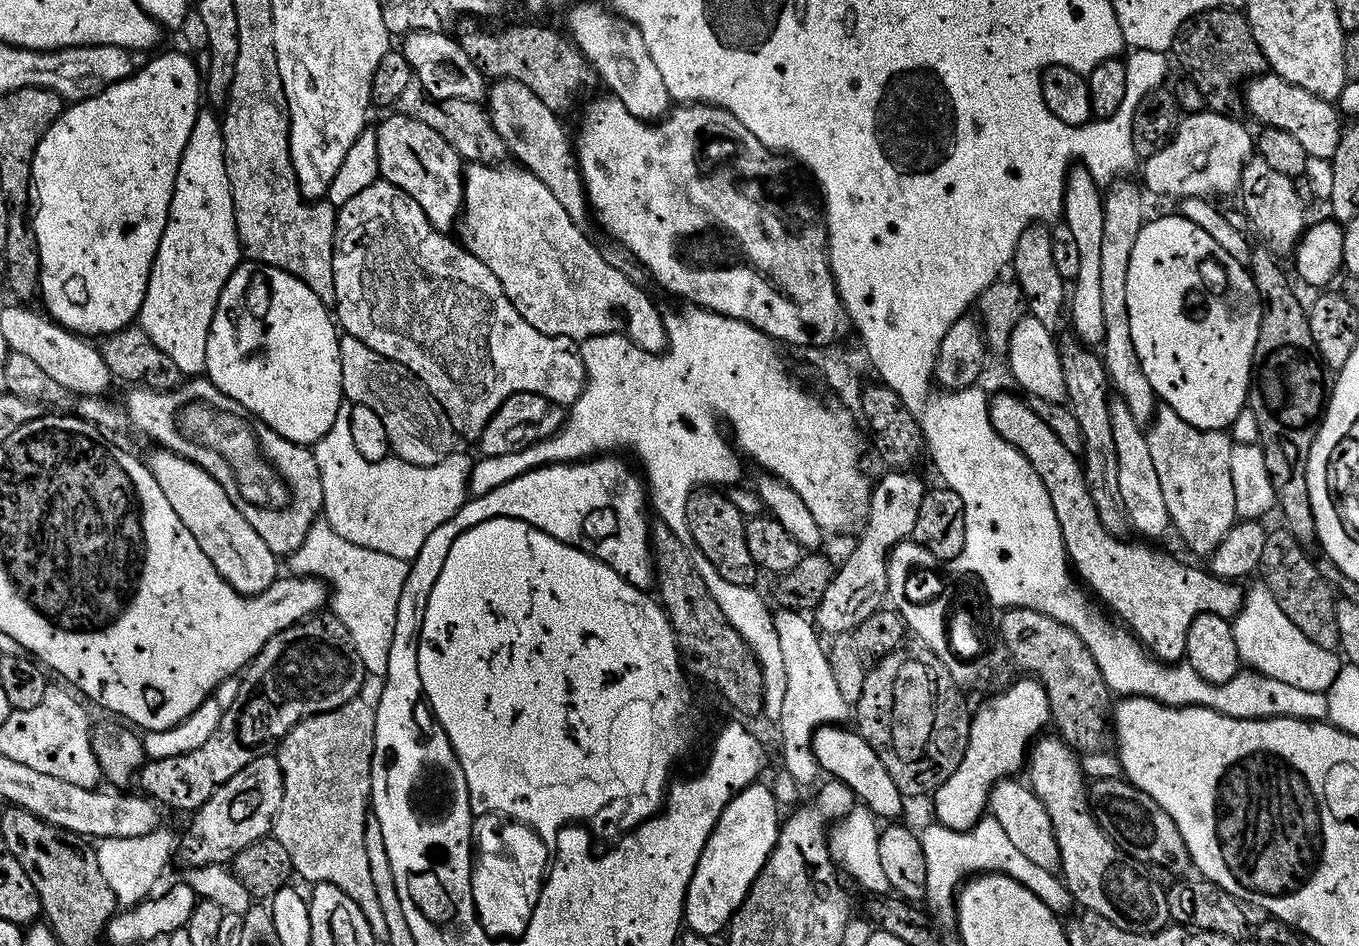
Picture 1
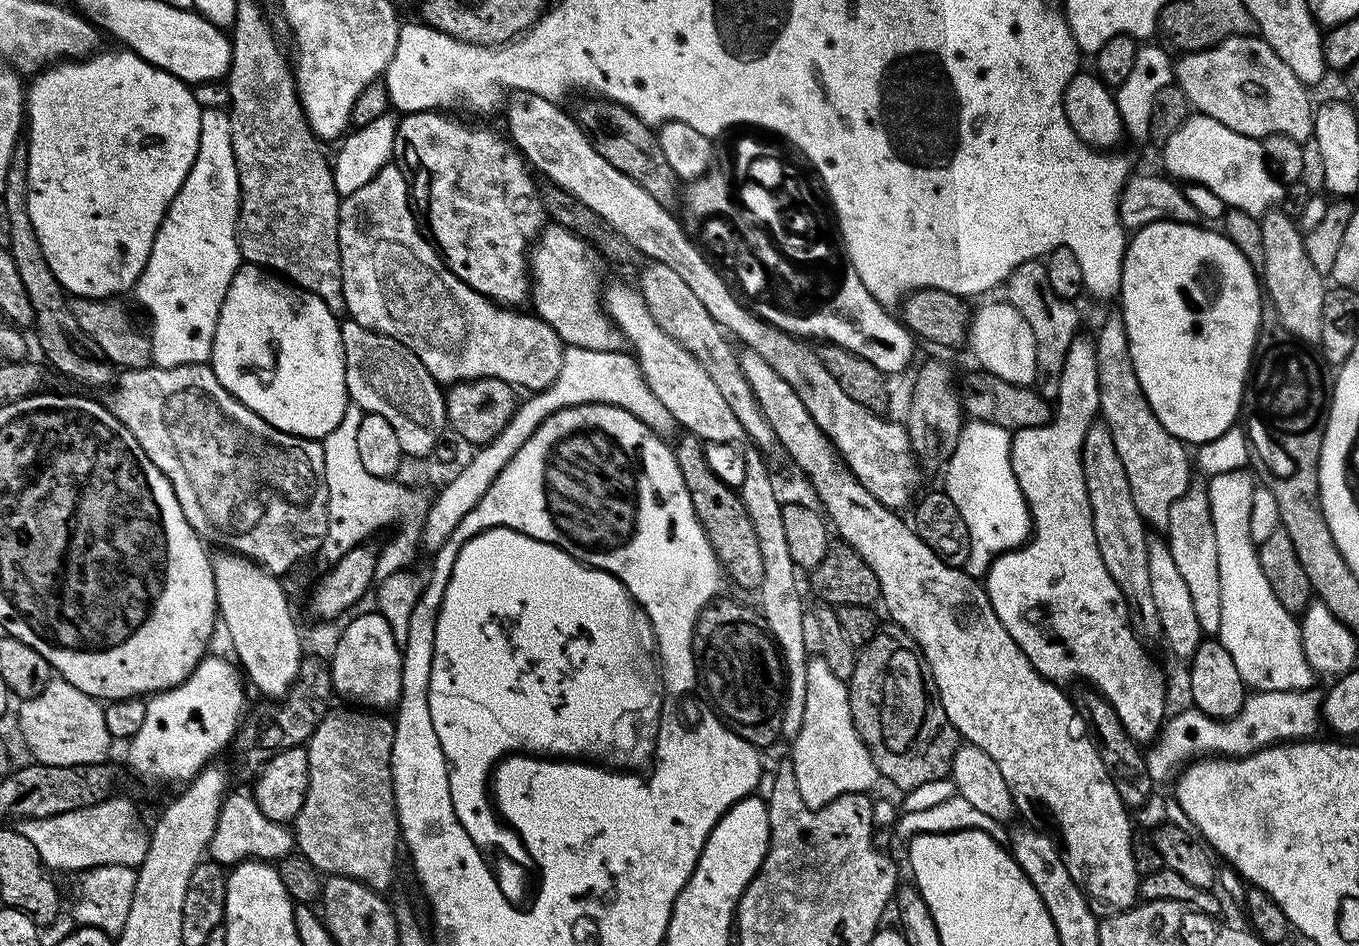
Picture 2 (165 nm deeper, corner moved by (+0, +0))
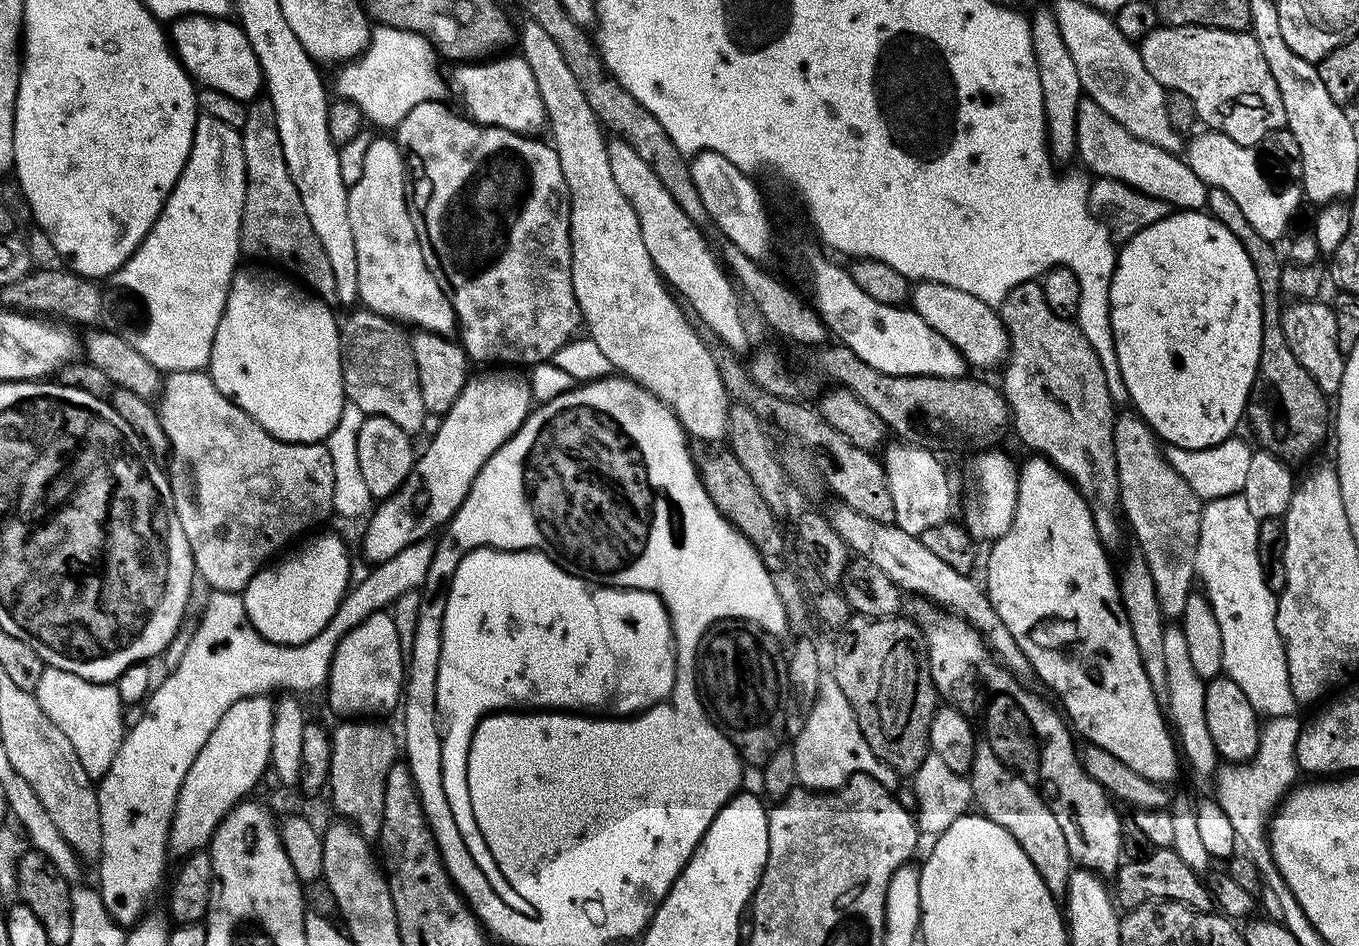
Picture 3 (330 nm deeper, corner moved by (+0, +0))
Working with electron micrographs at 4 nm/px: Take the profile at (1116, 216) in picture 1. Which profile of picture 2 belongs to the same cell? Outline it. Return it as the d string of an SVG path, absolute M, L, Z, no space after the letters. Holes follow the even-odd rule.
M1115 315L1106 317L1100 333L1094 336L1100 416L1102 423L1110 430L1110 438L1114 438L1114 447L1126 470L1126 482L1130 482L1130 494L1134 494L1134 506L1138 506L1138 514L1144 519L1145 525L1164 530L1168 527L1170 506L1174 506L1174 502L1178 502L1178 498L1182 498L1182 494L1186 494L1193 483L1192 468L1188 465L1189 449L1171 436L1162 422L1158 422L1150 402L1146 402L1142 382L1138 382L1138 374L1134 374L1124 317Z

